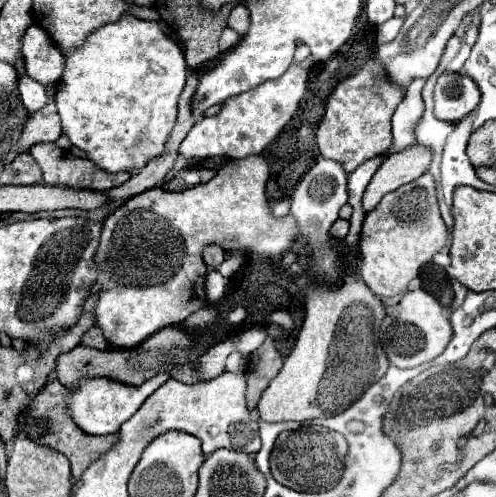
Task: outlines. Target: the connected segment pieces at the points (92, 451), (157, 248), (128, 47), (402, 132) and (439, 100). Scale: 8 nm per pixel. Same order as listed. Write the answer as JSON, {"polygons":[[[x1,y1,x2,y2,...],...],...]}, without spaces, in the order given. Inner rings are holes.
{"polygons":[[[50,380,36,396,34,400,28,404,28,408,22,412,22,416,18,418,18,432,24,432,32,442,36,444,42,444,42,446,50,446,58,452,62,452,70,464,72,464,72,476,74,480,78,480,82,476,82,472,94,462,98,460,104,452,108,452,116,440,118,440,118,434,108,434,104,438,100,436,90,436,90,434,84,434,76,424,74,420,70,418,68,414,68,408,66,408,66,398,68,398,68,388,62,386,58,380]],[[246,156,240,160,230,160,206,184,196,184,182,192,166,192,162,188,146,190,130,198,112,216,104,220,100,246,94,256,98,270,96,282,102,284,94,314,96,326,104,332,104,338,112,346,116,348,138,346,160,328,182,324,192,312,208,306,204,290,208,268,202,260,202,250,206,246,216,244,226,252,242,250,270,258,278,258,292,246,296,236,296,220,292,216,276,218,272,214,266,198,268,178,270,166,264,156]],[[124,14,118,22,104,24,92,32,78,48,64,54,66,68,56,82,56,108,62,118,62,130,74,146,86,152,88,160,112,174,136,174,150,160,166,150,166,142,176,124,178,98,186,84,186,62,180,46,162,32,158,22,146,22]],[[426,78,414,80,408,88,406,88,406,96,402,100,402,104,396,108,394,118,392,118,392,134,394,134,394,146,388,154,392,152,400,152,406,146,414,144,414,128,420,122,422,114,424,114,424,100,422,100,422,88,426,84]],[[442,74,434,90,434,114,446,122,458,122,468,116,480,102,476,82,462,74]]]}

